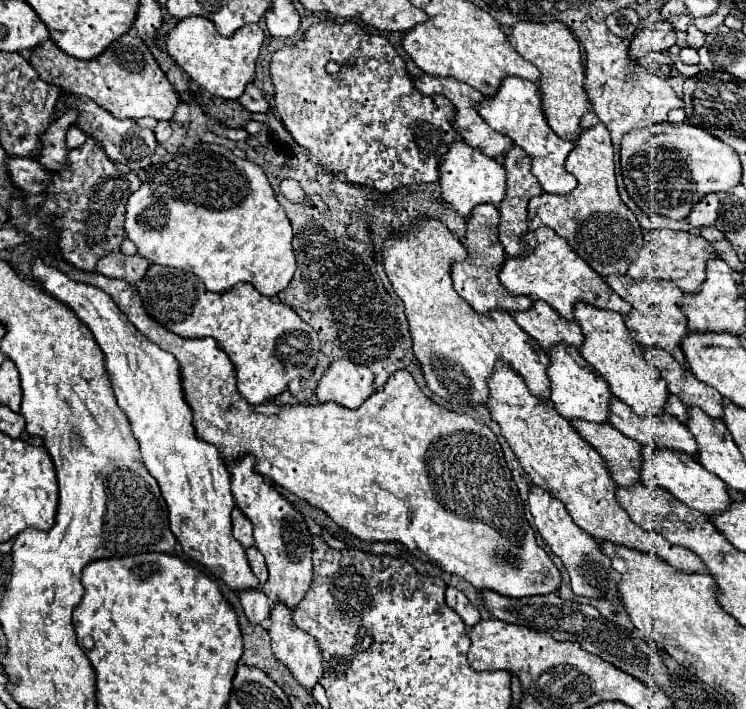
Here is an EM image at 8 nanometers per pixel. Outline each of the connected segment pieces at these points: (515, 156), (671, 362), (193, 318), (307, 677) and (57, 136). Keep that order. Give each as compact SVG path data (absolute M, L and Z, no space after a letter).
M518 146L512 148L506 158L504 158L504 168L506 168L506 176L508 176L508 190L506 190L506 198L500 204L500 242L506 250L508 256L524 256L526 254L526 242L524 242L524 232L528 232L526 226L526 216L528 216L528 202L534 196L540 196L544 190L540 188L540 184L536 182L536 178L532 176L532 160L528 158L528 154L524 154L524 150L520 150Z
M650 348L644 350L648 364L656 366L668 384L670 394L678 396L688 408L700 408L712 418L722 418L722 394L700 382L688 368L680 366L668 352Z
M152 264L146 278L138 284L138 292L142 296L146 312L164 328L170 332L182 336L182 338L206 338L212 336L218 346L228 354L236 368L238 378L238 390L250 404L264 404L274 400L278 394L288 390L288 382L298 378L308 378L316 364L318 364L318 352L320 352L320 340L314 328L304 322L290 306L282 302L272 302L268 296L262 296L252 284L236 284L234 288L226 292L210 292L200 278L194 274L164 268L158 264Z
M276 602L270 614L270 630L268 630L270 638L272 638L272 652L276 654L276 658L280 658L282 664L286 664L290 668L290 672L294 674L294 678L308 690L312 690L312 686L320 680L322 676L322 664L324 658L320 654L320 646L316 642L316 638L310 638L310 634L304 634L304 630L300 630L296 626L296 622L292 622L292 614L288 610L288 606L284 606L282 602Z
M66 110L42 136L44 150L38 156L38 162L42 162L48 170L64 170L68 168L68 146L66 146L66 132L72 124L72 118L76 118L76 110Z

